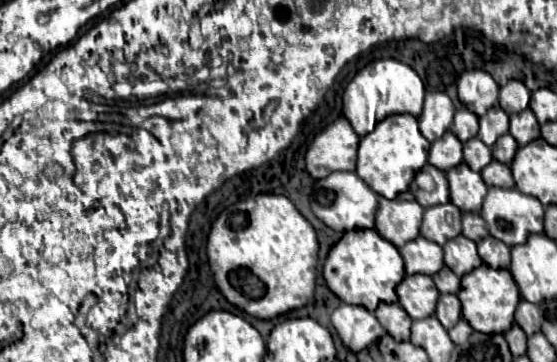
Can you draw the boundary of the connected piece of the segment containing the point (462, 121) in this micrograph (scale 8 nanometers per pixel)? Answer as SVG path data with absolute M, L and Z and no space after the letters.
M457 110L455 112L455 122L451 126L451 132L461 140L467 142L469 138L475 138L479 130L477 124L477 114L473 114L471 110Z

